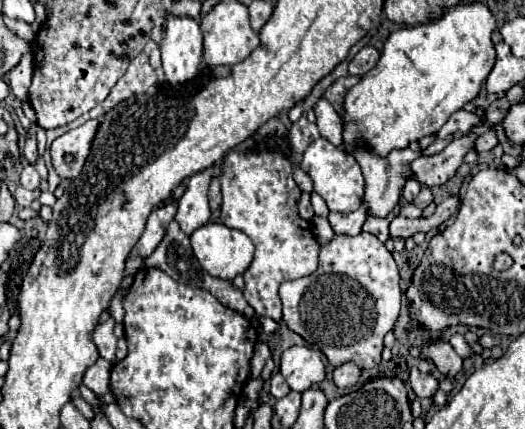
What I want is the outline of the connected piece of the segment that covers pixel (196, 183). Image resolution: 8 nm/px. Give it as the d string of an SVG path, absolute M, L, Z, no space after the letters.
M209 167L205 171L199 171L195 175L189 177L187 181L187 189L183 193L183 197L179 199L177 205L177 215L175 221L181 225L181 229L191 235L197 227L205 225L211 217L211 209L209 209L209 199L207 199L207 189L209 189L209 181L213 177L217 177L221 173L221 167Z

